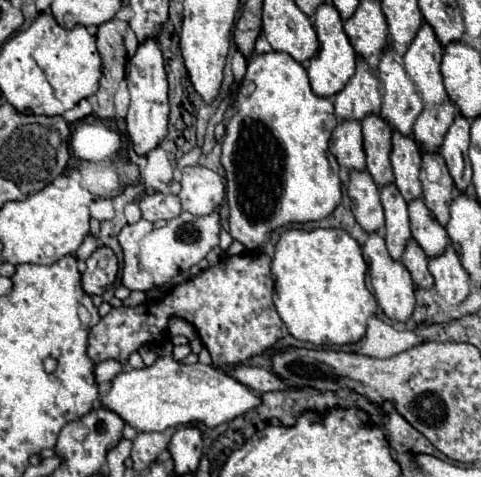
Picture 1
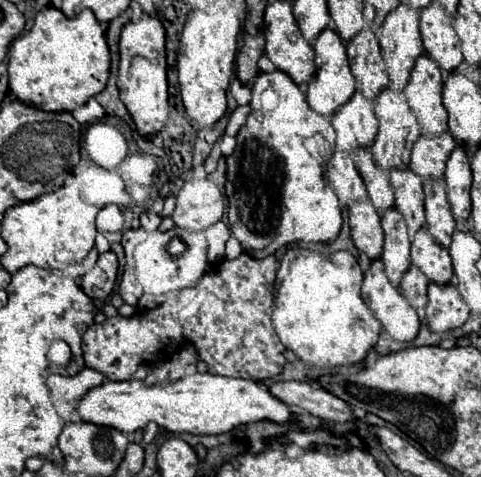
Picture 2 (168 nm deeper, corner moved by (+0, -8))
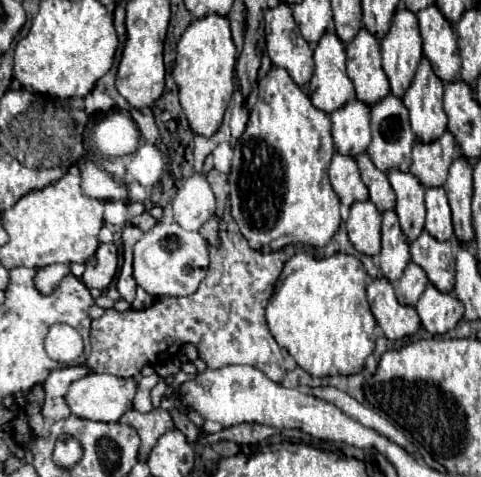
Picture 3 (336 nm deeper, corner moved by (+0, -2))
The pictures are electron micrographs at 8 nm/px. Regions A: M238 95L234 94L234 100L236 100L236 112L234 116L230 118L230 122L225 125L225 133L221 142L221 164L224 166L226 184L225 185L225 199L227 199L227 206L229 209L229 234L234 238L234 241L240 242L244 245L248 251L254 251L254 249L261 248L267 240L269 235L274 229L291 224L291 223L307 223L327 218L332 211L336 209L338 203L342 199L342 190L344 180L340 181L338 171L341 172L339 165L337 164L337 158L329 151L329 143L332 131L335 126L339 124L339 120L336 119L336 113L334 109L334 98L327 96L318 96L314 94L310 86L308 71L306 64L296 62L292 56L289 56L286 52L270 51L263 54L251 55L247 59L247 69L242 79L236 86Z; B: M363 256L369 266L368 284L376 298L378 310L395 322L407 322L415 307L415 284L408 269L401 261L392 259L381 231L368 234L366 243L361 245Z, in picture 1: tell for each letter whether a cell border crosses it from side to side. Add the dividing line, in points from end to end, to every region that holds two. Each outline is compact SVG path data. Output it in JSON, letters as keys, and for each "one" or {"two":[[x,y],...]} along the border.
{"A":"one","B":"one"}

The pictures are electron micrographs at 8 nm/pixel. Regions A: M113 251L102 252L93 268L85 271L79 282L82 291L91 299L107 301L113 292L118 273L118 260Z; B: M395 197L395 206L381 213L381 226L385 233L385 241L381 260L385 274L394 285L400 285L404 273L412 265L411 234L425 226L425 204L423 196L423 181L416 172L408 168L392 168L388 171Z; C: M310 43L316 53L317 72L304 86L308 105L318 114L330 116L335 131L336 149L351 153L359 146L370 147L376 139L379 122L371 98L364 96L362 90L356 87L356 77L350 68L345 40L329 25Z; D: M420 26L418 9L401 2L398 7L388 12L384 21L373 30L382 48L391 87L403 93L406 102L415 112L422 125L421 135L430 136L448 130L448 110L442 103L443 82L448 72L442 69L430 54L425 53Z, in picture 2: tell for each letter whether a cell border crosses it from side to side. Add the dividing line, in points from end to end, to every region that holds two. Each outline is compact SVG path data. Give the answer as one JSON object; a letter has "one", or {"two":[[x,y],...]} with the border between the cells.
{"A":"one","B":{"two":[[395,204],[406,222],[410,235]]},"C":{"two":[[356,88],[350,97],[330,116]]},"D":{"two":[[424,53],[412,65],[402,91]]}}

